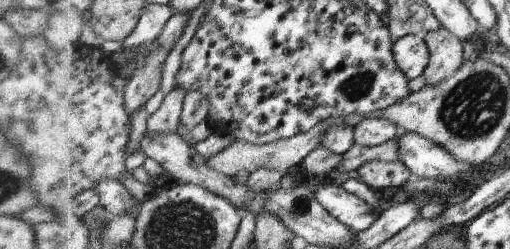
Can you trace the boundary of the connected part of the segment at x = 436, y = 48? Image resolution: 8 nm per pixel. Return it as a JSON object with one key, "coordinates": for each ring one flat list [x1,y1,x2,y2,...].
{"coordinates":[[445,28,430,31,424,34,427,49,430,52,430,61,426,71,422,73,425,85,439,85,441,81,449,79,461,67,461,49,463,43]]}

